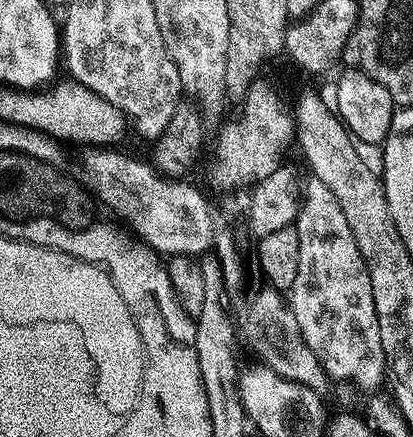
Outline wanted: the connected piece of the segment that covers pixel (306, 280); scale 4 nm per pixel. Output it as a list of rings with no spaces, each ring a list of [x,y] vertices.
[[[312,179],[310,183],[308,188],[306,185],[299,216],[293,225],[297,230],[297,238],[301,238],[301,259],[297,261],[297,278],[289,293],[289,307],[293,318],[297,318],[297,326],[301,326],[303,341],[309,350],[313,350],[319,365],[332,381],[344,380],[363,392],[375,392],[382,384],[384,387],[387,359],[385,350],[381,350],[381,330],[377,326],[369,270],[365,270],[365,258],[361,258],[361,250],[357,250],[357,241],[349,230],[349,222],[345,222],[345,214],[337,198],[333,198],[329,186],[317,179]]]

